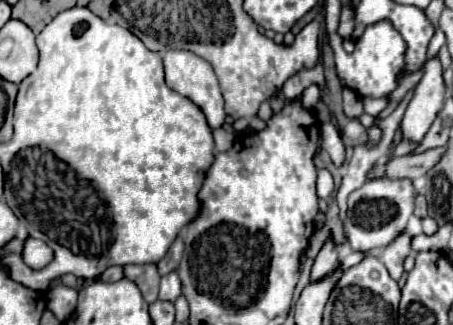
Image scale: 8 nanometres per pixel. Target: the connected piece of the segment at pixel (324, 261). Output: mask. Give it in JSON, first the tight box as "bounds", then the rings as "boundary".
{"bounds":[310,239,338,281],"boundary":[[[328,239],[324,243],[324,247],[320,249],[320,253],[316,255],[314,259],[314,265],[312,265],[312,275],[310,275],[310,281],[318,281],[318,279],[324,279],[326,275],[330,275],[334,271],[334,267],[338,265],[338,253],[336,253],[336,245],[332,239]]]}

